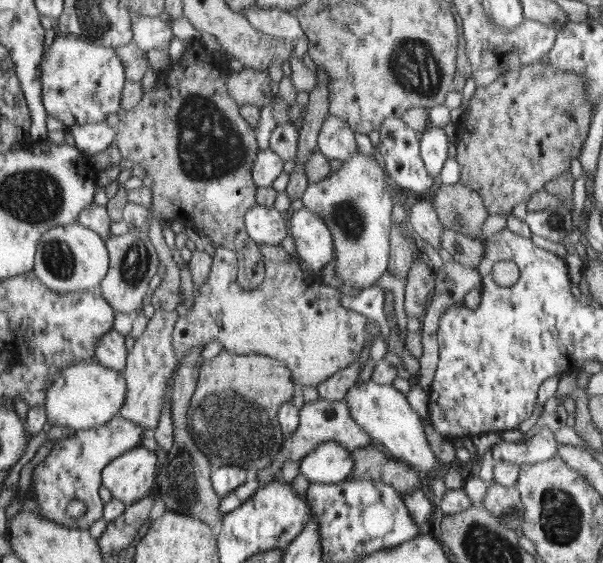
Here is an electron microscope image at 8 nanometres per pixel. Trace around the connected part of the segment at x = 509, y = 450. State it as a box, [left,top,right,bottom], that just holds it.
[492,427,559,463]

